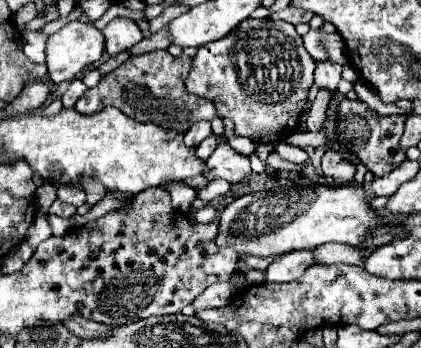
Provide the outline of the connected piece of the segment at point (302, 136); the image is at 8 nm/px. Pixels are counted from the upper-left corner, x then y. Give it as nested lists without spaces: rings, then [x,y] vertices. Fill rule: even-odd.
[[[297,131],[288,138],[288,142],[290,142],[292,146],[299,148],[306,148],[306,146],[314,146],[314,148],[318,148],[318,146],[322,146],[326,140],[328,140],[328,138],[326,138],[322,132],[318,132],[318,134],[310,134],[310,132]]]

